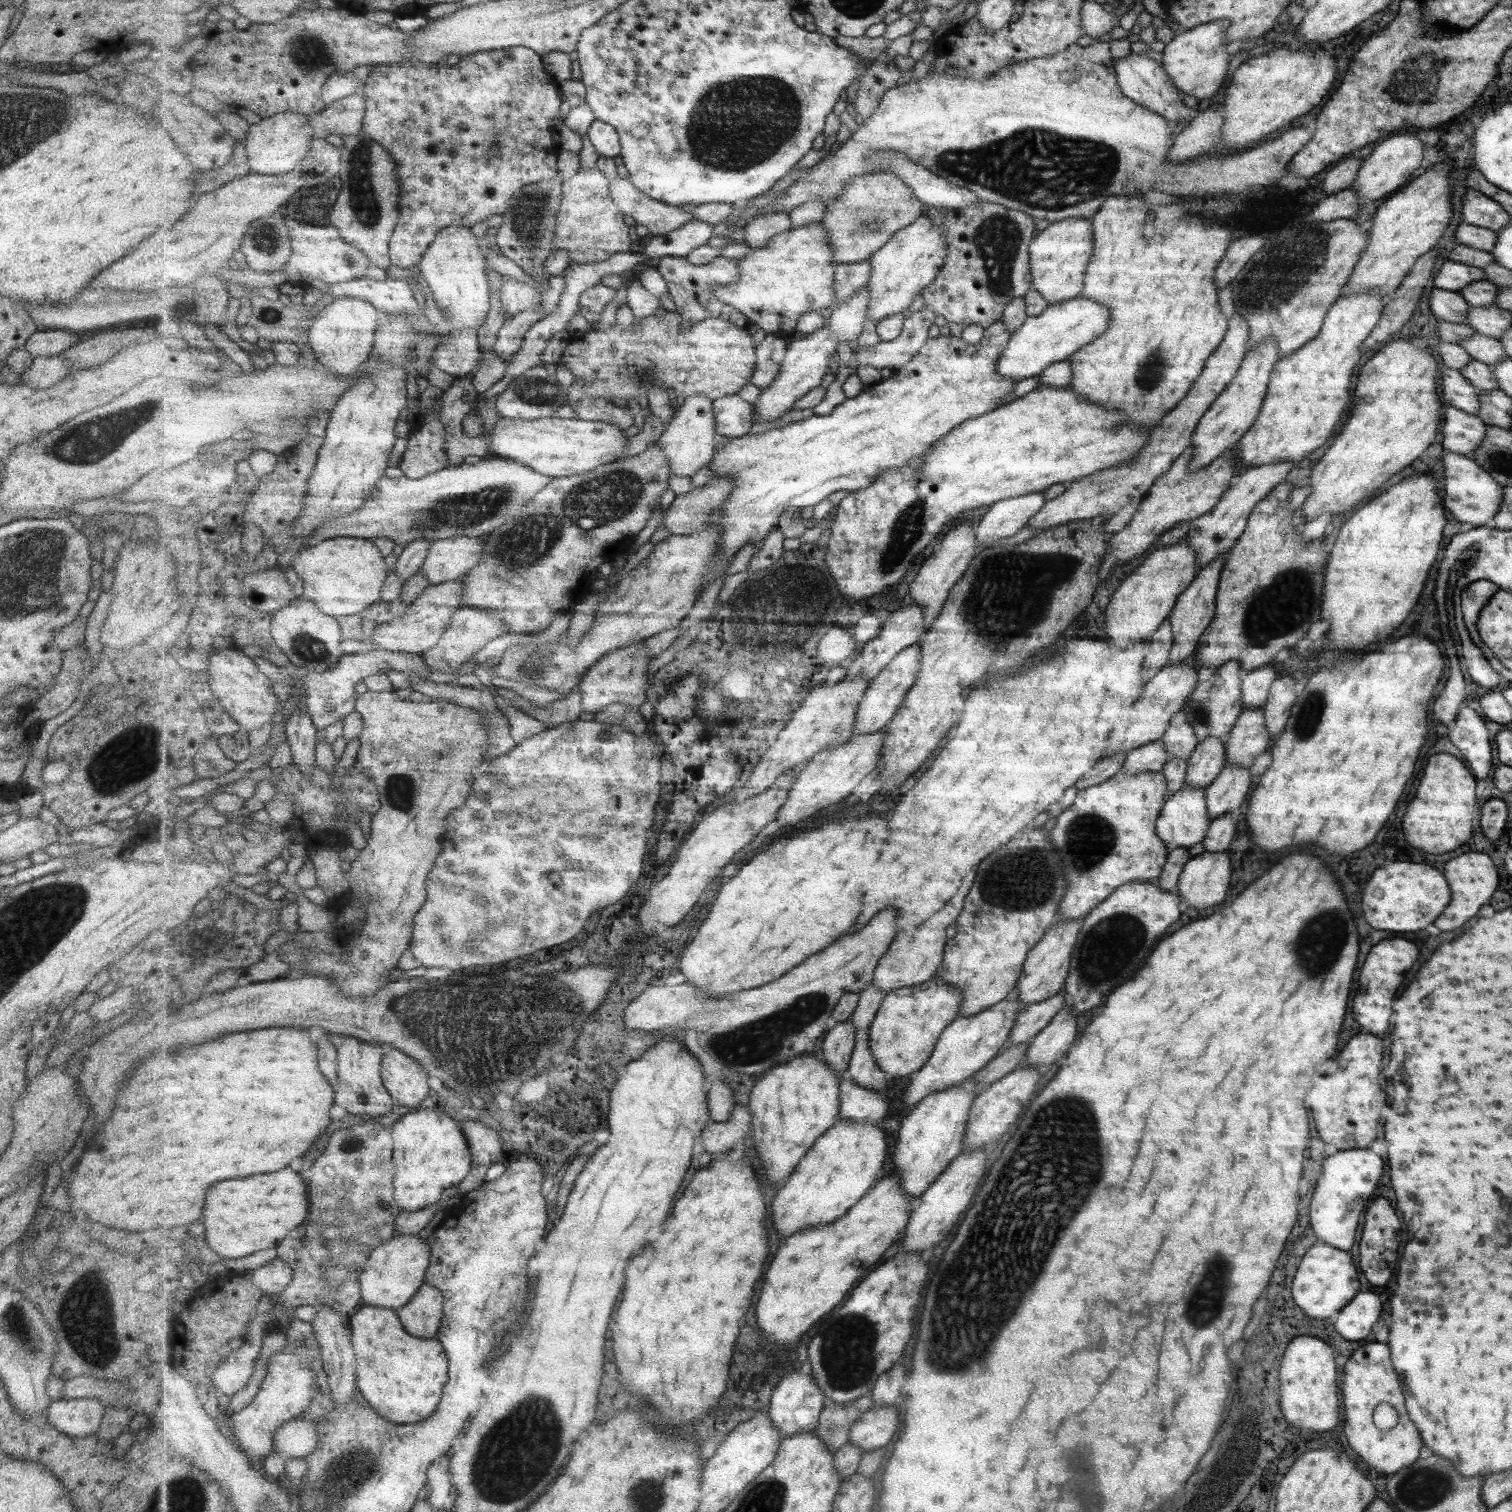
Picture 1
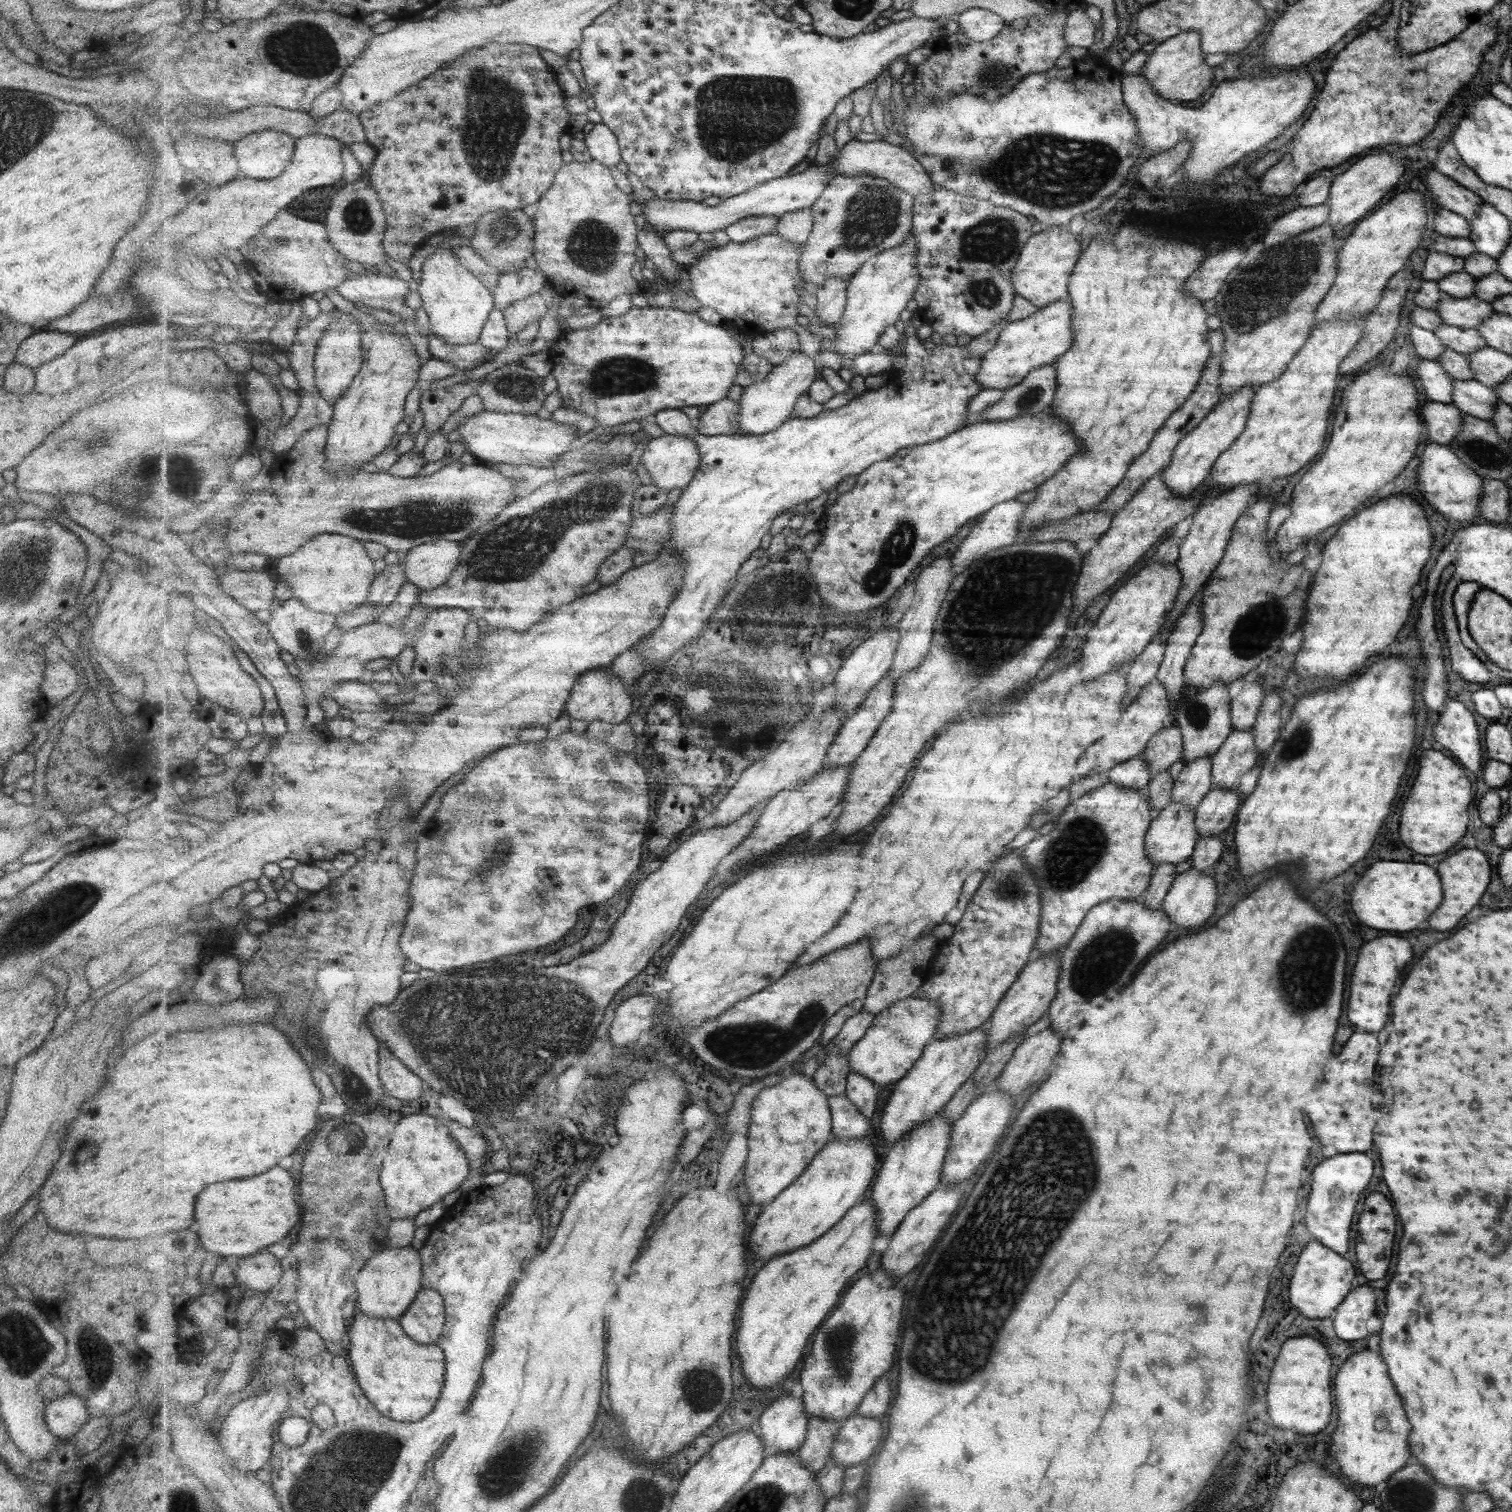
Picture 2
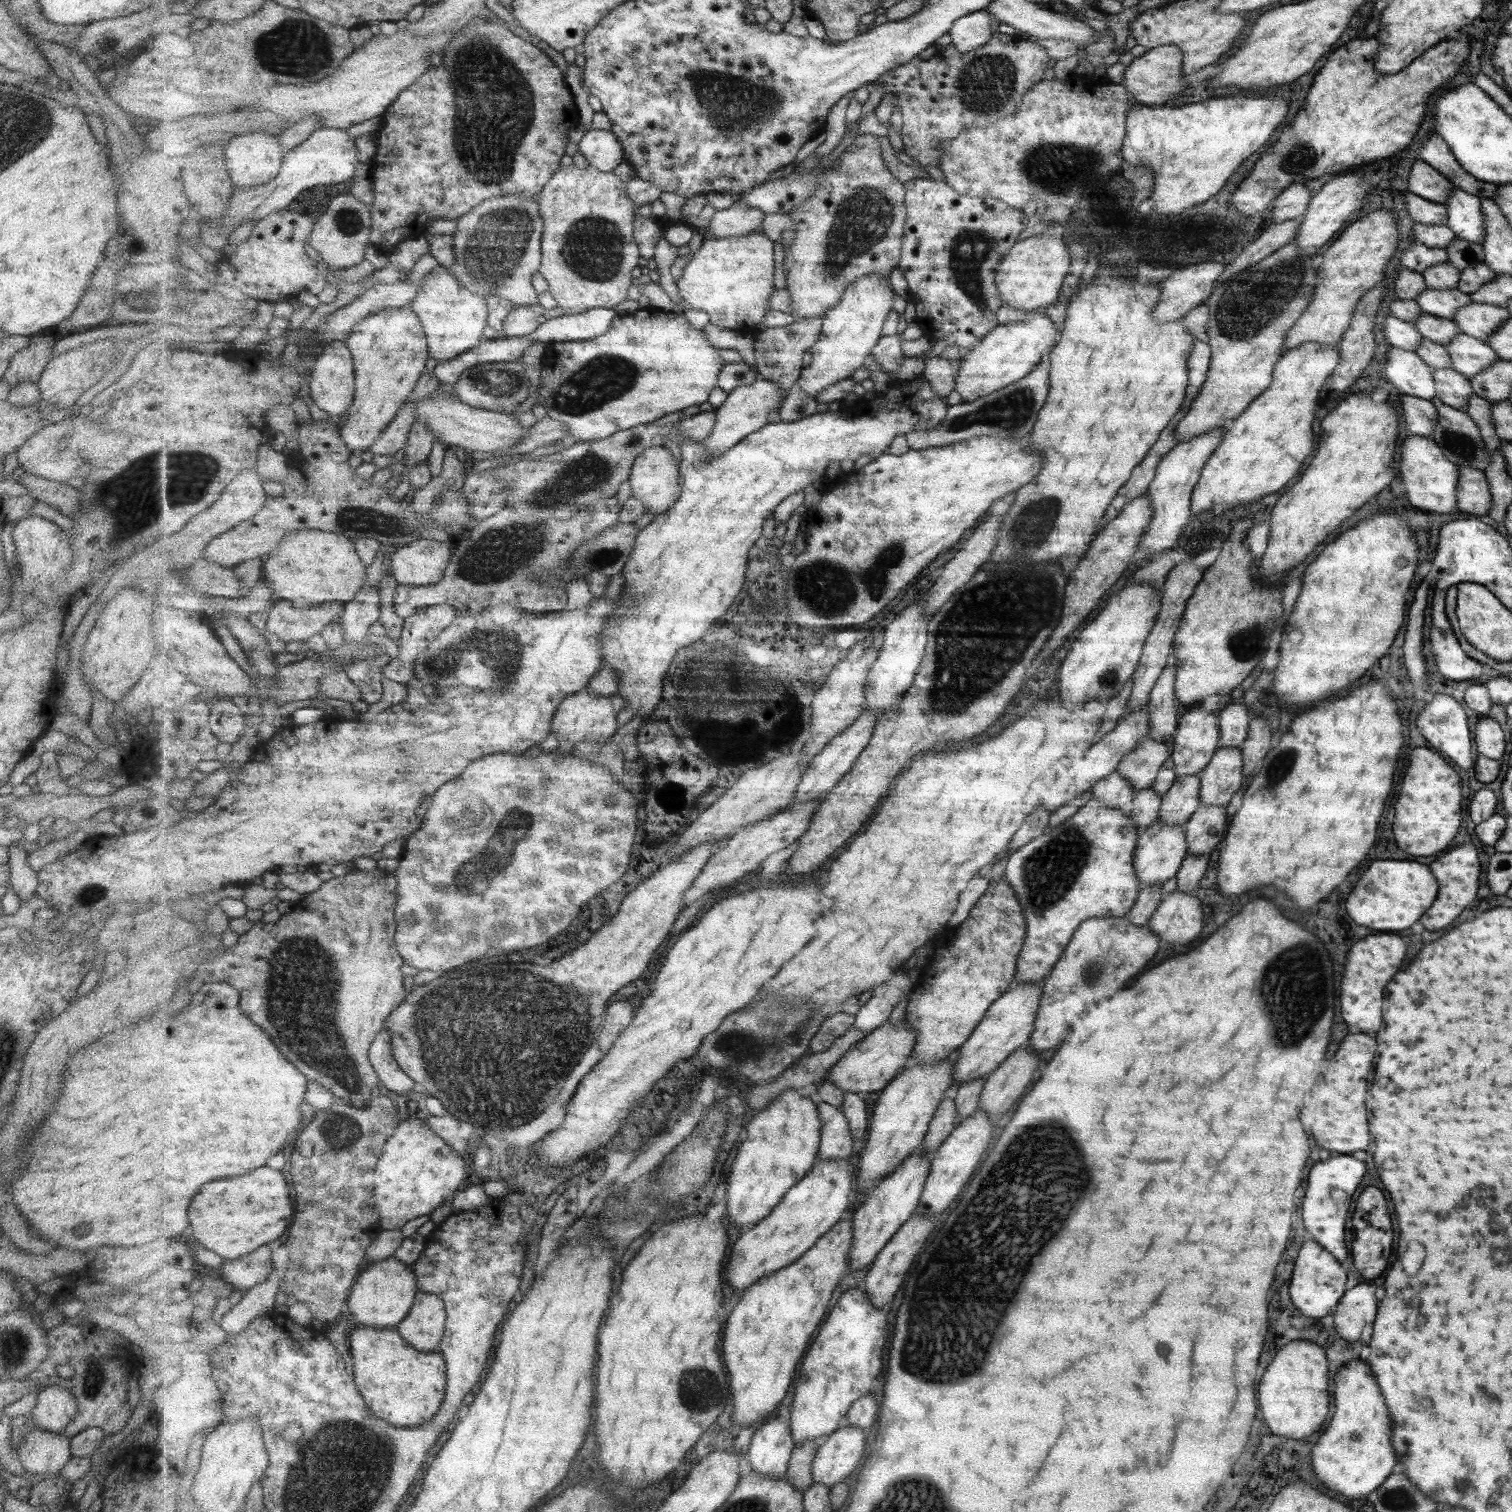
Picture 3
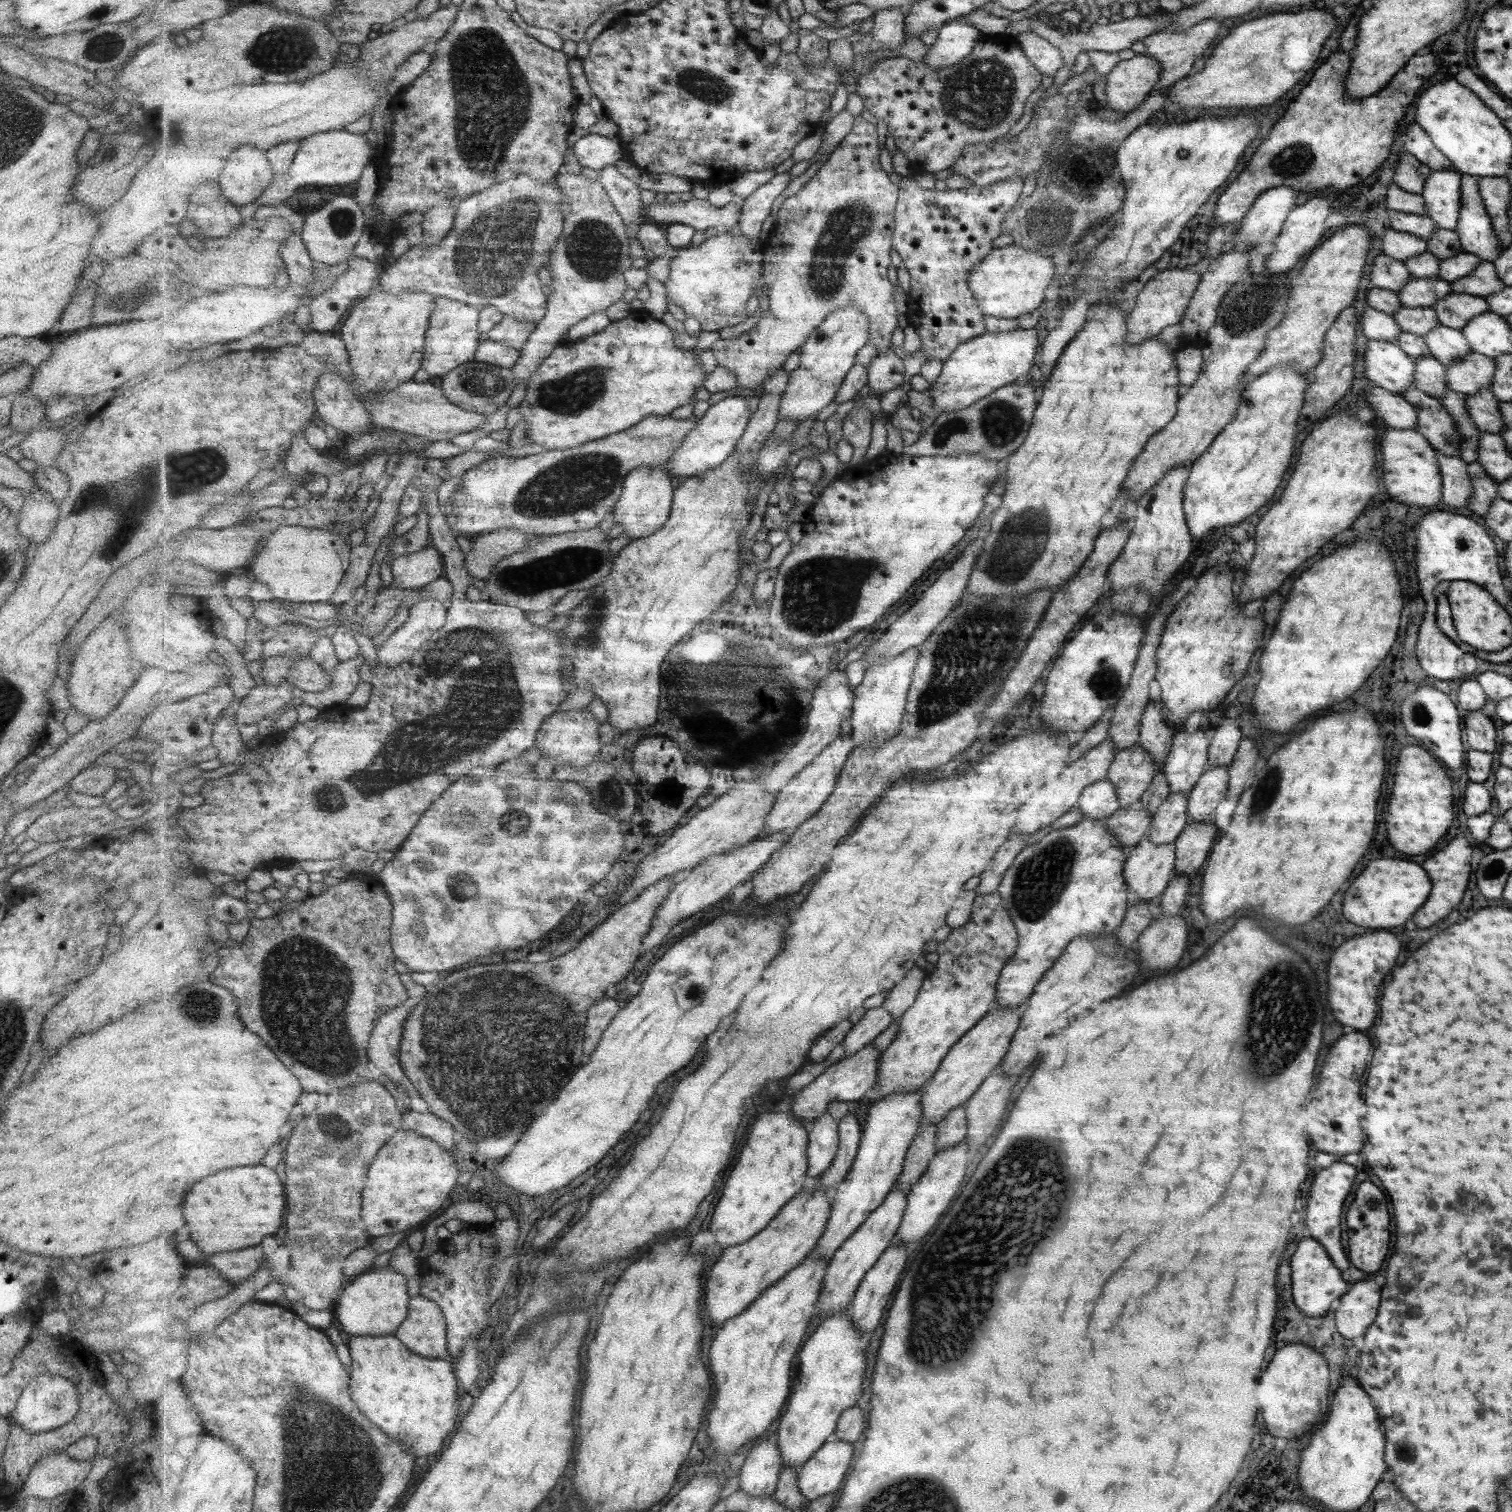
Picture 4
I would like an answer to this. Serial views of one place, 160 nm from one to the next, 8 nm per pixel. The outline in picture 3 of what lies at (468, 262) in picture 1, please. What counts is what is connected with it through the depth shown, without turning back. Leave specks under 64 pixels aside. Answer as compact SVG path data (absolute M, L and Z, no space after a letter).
M438 264L421 280L422 287L411 304L422 319L430 356L437 362L472 351L483 342L483 328L489 322L489 307L484 296L473 293L447 268Z

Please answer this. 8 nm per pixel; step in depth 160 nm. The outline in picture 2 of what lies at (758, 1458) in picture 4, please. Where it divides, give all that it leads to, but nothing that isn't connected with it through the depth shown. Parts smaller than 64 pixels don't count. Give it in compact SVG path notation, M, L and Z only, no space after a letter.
M781 1396L757 1422L757 1430L767 1445L767 1456L775 1453L797 1453L808 1437L810 1425L803 1396Z

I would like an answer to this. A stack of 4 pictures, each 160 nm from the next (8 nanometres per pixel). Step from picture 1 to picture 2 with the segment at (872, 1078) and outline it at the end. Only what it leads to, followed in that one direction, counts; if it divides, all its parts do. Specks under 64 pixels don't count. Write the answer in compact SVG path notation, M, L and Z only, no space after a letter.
M855 1071L851 1072L848 1078L846 1095L869 1119L875 1114L877 1102L879 1102L879 1088L877 1088L877 1085L874 1080Z

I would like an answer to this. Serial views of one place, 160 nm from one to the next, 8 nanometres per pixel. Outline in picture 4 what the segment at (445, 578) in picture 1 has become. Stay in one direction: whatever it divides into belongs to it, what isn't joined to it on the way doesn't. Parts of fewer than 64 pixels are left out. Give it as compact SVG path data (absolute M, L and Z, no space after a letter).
M431 541L418 552L394 559L391 568L393 585L401 589L421 589L445 576L444 558Z

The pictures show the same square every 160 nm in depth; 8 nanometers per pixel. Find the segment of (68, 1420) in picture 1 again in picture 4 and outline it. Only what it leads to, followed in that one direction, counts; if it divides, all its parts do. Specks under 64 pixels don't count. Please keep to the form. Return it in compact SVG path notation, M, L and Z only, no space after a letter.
M40 1374L31 1379L16 1400L16 1407L7 1419L28 1433L47 1432L69 1422L78 1411L78 1394L75 1385L58 1374Z

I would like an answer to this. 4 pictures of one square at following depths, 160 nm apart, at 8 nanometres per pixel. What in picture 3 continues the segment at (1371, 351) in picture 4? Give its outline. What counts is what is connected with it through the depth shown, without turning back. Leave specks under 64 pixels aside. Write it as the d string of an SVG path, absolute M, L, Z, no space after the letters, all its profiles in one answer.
M1388 345L1384 374L1403 395L1431 400L1436 396L1433 370L1414 352Z

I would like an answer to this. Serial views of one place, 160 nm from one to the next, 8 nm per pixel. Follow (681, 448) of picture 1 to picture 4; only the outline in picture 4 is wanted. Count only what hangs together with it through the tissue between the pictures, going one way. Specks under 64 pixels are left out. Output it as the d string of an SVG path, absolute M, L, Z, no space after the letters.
M659 465L658 467L639 467L626 476L621 497L614 508L613 520L615 524L623 528L621 533L630 537L630 542L655 534L667 525L676 491L671 482L671 475L666 465Z

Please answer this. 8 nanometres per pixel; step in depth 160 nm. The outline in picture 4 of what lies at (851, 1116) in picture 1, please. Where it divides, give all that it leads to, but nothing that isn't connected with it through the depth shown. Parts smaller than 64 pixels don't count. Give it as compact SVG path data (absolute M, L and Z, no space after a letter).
M828 1110L810 1126L810 1169L808 1176L814 1181L826 1173L835 1162L839 1152L840 1120L837 1120Z

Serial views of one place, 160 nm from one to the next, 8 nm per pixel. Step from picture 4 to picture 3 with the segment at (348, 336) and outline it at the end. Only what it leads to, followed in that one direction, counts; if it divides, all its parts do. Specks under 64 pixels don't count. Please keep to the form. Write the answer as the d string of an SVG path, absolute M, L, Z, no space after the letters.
M407 305L401 308L386 308L377 314L368 316L355 326L347 342L355 359L356 393L349 413L345 418L341 418L340 437L352 452L355 450L369 451L398 416L399 411L408 404L420 378L426 372L425 368L429 362L428 354L430 354L428 338L422 319L411 305Z

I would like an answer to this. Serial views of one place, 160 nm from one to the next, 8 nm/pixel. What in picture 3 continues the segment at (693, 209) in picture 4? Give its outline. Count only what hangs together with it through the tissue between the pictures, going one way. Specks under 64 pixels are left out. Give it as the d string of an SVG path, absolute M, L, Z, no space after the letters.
M735 201L729 208L715 211L705 234L712 238L735 238L762 232L766 213L754 206Z

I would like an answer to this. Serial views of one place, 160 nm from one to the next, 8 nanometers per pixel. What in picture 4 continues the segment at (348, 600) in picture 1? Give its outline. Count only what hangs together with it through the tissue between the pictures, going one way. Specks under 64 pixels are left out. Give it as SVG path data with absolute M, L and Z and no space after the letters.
M283 526L260 546L251 569L256 581L268 586L277 600L298 603L330 602L350 569L352 546L338 532Z

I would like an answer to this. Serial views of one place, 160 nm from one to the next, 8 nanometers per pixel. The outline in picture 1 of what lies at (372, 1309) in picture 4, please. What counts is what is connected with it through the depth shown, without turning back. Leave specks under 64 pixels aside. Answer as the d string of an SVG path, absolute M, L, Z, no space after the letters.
M397 1234L395 1238L387 1239L387 1242L379 1245L370 1254L367 1266L359 1278L364 1304L387 1307L396 1311L402 1309L426 1283L432 1260L432 1248L427 1239L412 1234Z

